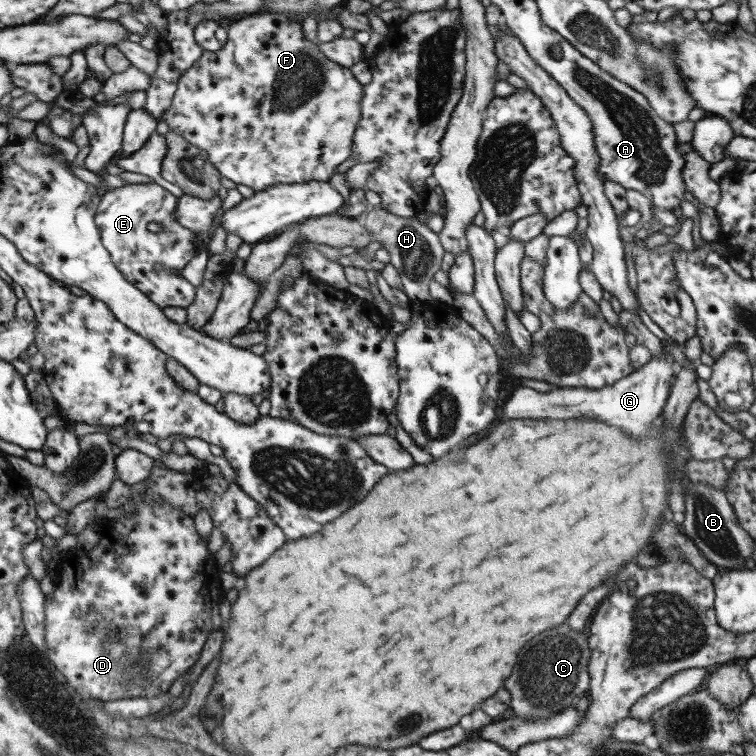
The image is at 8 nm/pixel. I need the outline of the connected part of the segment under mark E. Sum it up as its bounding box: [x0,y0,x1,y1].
[94,183,199,309]

